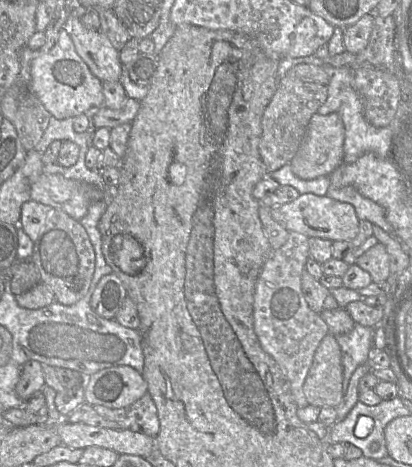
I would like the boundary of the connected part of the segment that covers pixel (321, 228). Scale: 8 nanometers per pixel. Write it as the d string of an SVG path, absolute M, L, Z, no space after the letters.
M311 193L300 194L292 202L271 208L271 215L289 232L301 233L308 238L328 239L331 242L348 241L356 237L360 222L351 204L335 200L328 195Z

